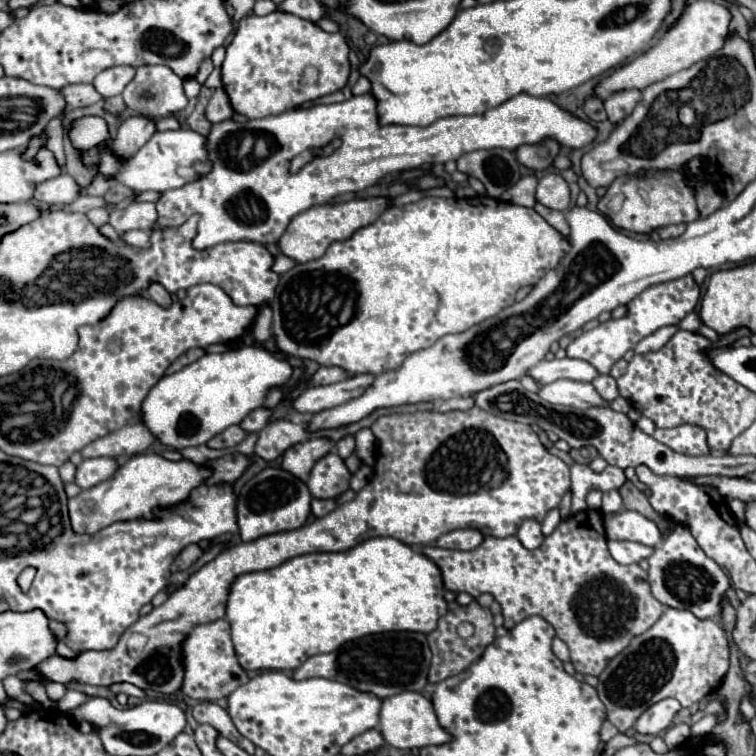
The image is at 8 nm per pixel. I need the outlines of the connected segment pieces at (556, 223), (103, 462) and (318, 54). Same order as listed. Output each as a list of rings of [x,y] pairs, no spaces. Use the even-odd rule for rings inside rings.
[[[535,205],[535,211],[553,227],[553,229],[557,229],[565,239],[569,237],[569,223],[565,221],[565,215],[561,213],[561,211],[553,211],[553,209],[547,209],[547,207],[543,207],[543,205]]]
[[[97,457],[97,459],[83,459],[83,463],[77,467],[75,473],[75,483],[81,489],[91,489],[93,485],[113,477],[113,473],[117,471],[117,463],[115,459],[109,457]]]
[[[275,11],[265,17],[249,15],[241,19],[233,41],[227,47],[221,73],[231,107],[249,119],[261,119],[343,89],[351,73],[349,45],[341,33],[325,33],[311,21],[285,11]],[[307,67],[319,71],[315,83],[301,83]]]

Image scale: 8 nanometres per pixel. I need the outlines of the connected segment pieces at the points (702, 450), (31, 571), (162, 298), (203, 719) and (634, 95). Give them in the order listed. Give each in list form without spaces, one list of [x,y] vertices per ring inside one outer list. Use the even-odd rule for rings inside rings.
[[[681,425],[675,429],[657,429],[657,441],[669,445],[673,451],[681,451],[683,455],[707,455],[709,453],[705,431],[701,431],[701,427]]]
[[[27,567],[27,569],[23,569],[23,573],[19,575],[17,583],[19,583],[19,587],[23,587],[23,591],[25,591],[25,593],[29,591],[29,587],[31,587],[31,583],[33,583],[33,577],[35,577],[35,573],[37,573],[37,569],[35,569],[35,567]]]
[[[151,281],[151,283],[149,283],[149,287],[147,287],[147,297],[153,299],[155,303],[163,305],[163,307],[169,307],[171,295],[165,291],[165,287],[163,287],[161,283],[157,283],[157,281]],[[151,283],[153,283],[153,285],[151,285]]]
[[[201,701],[193,707],[193,717],[197,723],[207,723],[211,727],[215,727],[223,737],[227,737],[229,741],[233,741],[235,745],[239,745],[243,751],[247,751],[249,755],[255,753],[255,745],[241,737],[241,733],[233,727],[227,711],[223,707],[219,707],[217,703],[209,703],[209,701]]]
[[[621,91],[621,93],[605,99],[603,103],[605,103],[605,111],[609,115],[609,121],[613,125],[623,123],[631,115],[631,111],[635,109],[635,105],[639,101],[639,95],[641,95],[639,91]]]

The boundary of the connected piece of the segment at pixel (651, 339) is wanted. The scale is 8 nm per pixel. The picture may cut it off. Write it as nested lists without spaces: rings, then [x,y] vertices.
[[[671,325],[671,327],[661,327],[659,331],[647,335],[645,339],[641,339],[633,351],[635,351],[635,353],[657,351],[657,349],[661,349],[661,347],[663,347],[663,345],[677,333],[677,331],[679,331],[679,327],[675,327],[675,325]]]

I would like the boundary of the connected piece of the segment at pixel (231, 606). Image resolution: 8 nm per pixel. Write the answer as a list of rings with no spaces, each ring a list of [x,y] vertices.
[[[373,537],[343,553],[307,553],[293,557],[279,567],[239,575],[229,589],[227,615],[231,639],[245,671],[259,669],[297,669],[305,659],[317,653],[329,653],[347,641],[385,633],[385,631],[421,631],[431,633],[439,617],[447,613],[443,599],[443,581],[437,565],[393,537]]]

